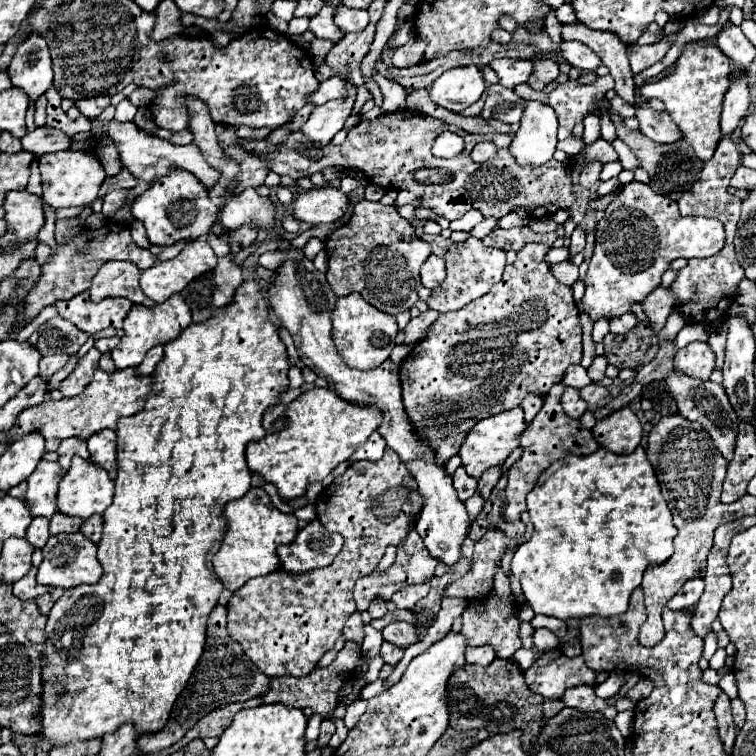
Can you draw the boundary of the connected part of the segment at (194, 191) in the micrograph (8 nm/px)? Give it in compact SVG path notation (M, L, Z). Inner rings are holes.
M173 170L169 176L161 178L161 182L153 182L153 186L133 202L133 216L145 224L151 244L157 246L173 246L181 240L205 236L217 220L217 214L219 208L207 200L207 190L203 184L185 170Z

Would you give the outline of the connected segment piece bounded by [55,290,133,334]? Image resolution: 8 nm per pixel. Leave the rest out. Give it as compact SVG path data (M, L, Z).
M81 292L71 300L55 304L57 314L69 322L73 322L79 330L87 334L95 334L103 328L119 330L127 312L131 310L131 300L123 298L105 298L103 302L95 304L89 298L89 292Z

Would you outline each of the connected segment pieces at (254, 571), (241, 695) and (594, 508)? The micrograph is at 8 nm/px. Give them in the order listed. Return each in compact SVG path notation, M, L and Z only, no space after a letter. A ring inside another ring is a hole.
M251 488L243 498L227 504L225 518L229 522L229 528L219 552L213 556L213 568L227 590L235 592L251 578L281 570L277 548L281 544L291 544L299 530L297 518L293 514L283 514L281 510L277 510L263 488Z
M217 604L207 620L205 652L199 658L199 664L195 666L195 670L189 678L189 684L179 694L179 698L171 710L169 722L159 732L139 736L137 748L141 754L161 752L161 750L169 748L171 744L175 744L177 740L181 740L185 736L185 732L191 730L195 726L195 722L201 720L207 712L223 708L225 704L231 704L231 702L247 702L255 696L261 696L263 692L267 692L267 688L269 688L269 678L245 656L241 646L229 636L229 632L227 632L227 608Z
M641 446L625 456L599 448L587 456L565 456L563 460L557 460L529 492L527 510L535 530L529 542L517 548L511 572L519 578L525 600L535 614L559 620L623 614L629 606L629 596L641 584L647 566L663 564L673 554L677 528L673 526L671 510L667 508L657 476Z

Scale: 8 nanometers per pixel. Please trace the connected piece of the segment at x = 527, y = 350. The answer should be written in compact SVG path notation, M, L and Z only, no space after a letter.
M527 244L527 246L523 246L517 252L517 260L513 264L505 266L501 282L497 282L485 296L469 302L465 308L461 308L457 312L439 314L439 318L433 322L433 326L427 332L427 336L421 342L417 342L415 348L409 352L409 356L401 362L399 376L401 376L401 386L403 386L403 406L405 406L405 412L407 412L409 420L411 420L411 424L413 424L415 432L419 434L419 438L423 438L423 442L431 444L439 464L447 464L449 458L459 452L461 444L465 442L469 430L477 424L477 420L483 420L483 418L489 418L491 414L499 414L503 410L519 406L523 402L523 396L527 396L527 394L547 396L551 386L563 380L565 370L571 364L579 364L581 362L581 324L579 324L579 310L577 310L575 300L573 300L573 288L557 282L557 278L551 274L551 268L549 268L547 260L543 260L543 256L547 256L547 252L549 252L547 244Z

